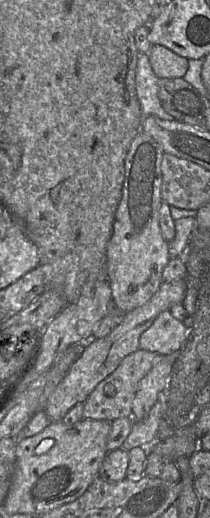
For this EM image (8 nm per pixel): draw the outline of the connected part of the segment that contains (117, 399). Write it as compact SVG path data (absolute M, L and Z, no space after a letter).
M139 348L135 352L126 356L117 368L103 381L101 381L92 393L88 396L84 402L83 418L94 420L108 420L112 422L115 419L122 417L132 417L132 404L135 398L136 391L139 386L140 380L146 376L146 374L152 369L152 367L163 360L164 356L159 353L149 352Z

